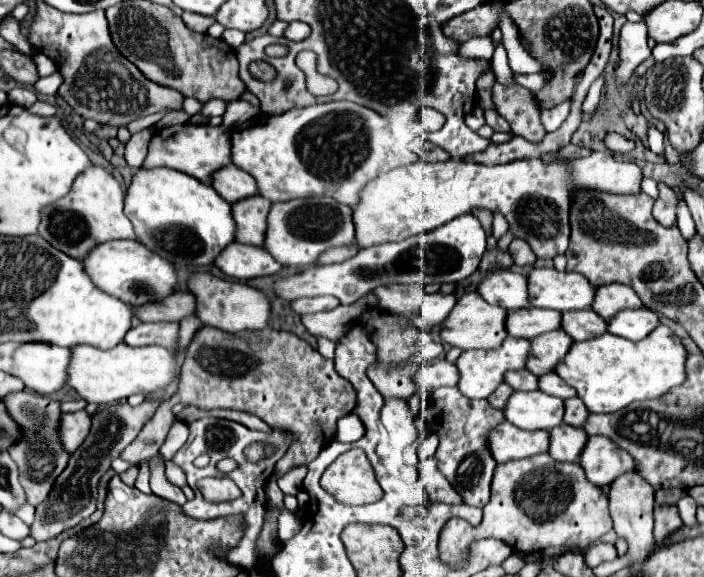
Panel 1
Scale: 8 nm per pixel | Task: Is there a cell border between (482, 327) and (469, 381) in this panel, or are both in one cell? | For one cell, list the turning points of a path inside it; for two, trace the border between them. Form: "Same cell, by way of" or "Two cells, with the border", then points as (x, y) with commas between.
Two cells, with the border (463, 351), (473, 349), (496, 349), (497, 347), (501, 346), (501, 343), (504, 341), (504, 338), (507, 338), (509, 335)

